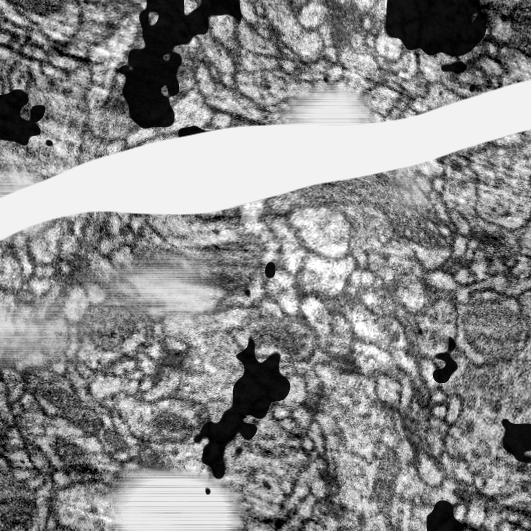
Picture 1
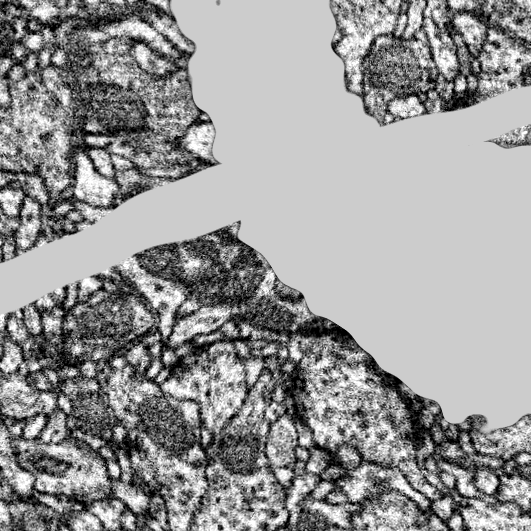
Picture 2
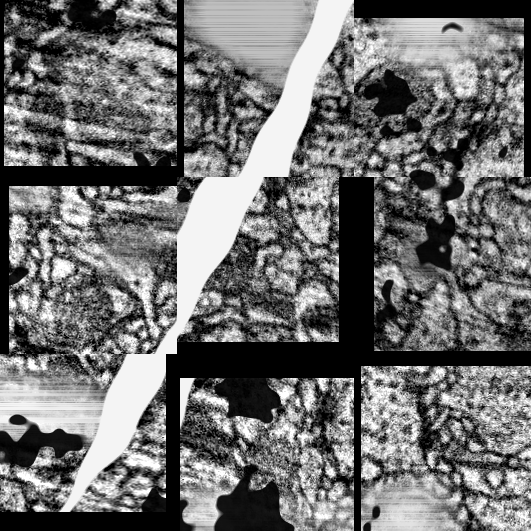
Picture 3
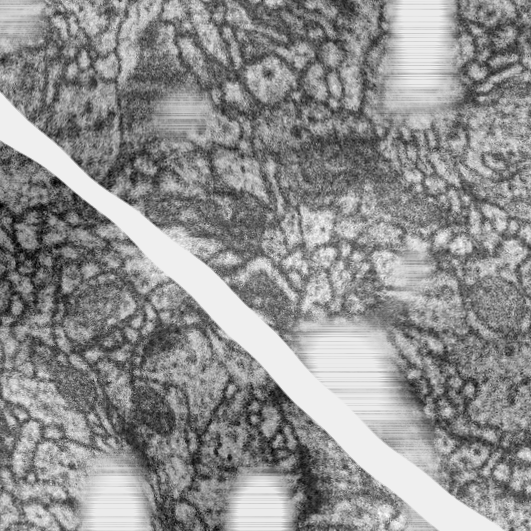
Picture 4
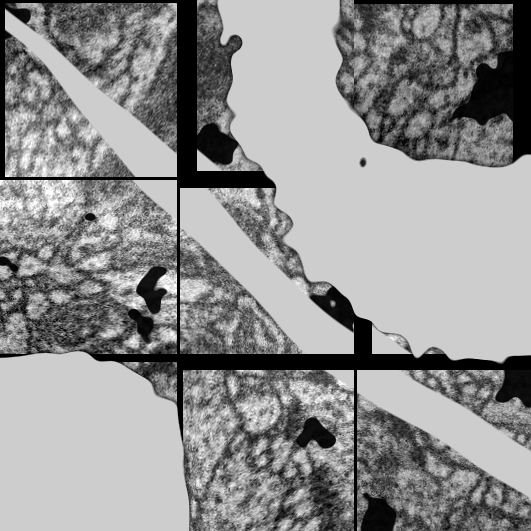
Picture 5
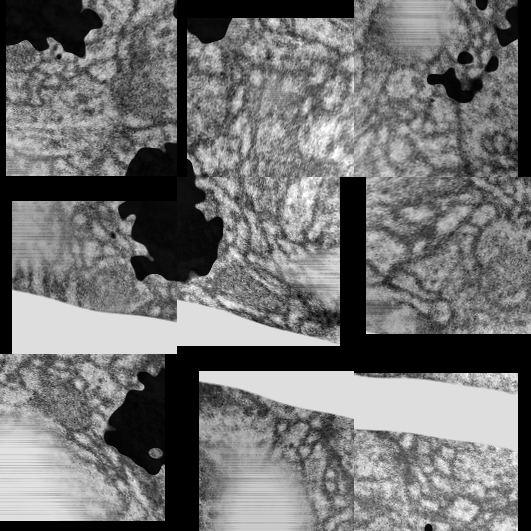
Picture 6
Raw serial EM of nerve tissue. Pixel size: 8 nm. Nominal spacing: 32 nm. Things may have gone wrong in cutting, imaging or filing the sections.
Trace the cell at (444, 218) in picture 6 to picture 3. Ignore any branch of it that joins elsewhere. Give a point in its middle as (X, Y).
(373, 410)

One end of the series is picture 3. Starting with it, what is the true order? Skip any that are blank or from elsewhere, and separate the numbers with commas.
3, 2, 6, 4, 5, 1

